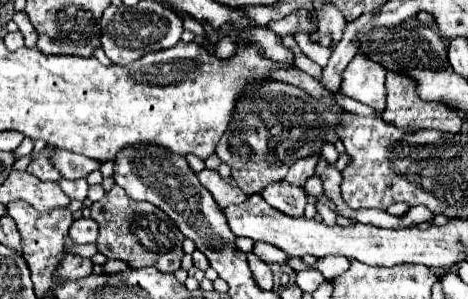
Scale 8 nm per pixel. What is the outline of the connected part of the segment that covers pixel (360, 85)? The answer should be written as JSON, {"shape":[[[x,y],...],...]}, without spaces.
{"shape":[[[357,53],[343,71],[341,91],[377,111],[385,109],[385,73],[383,65],[371,61],[365,53]]]}

